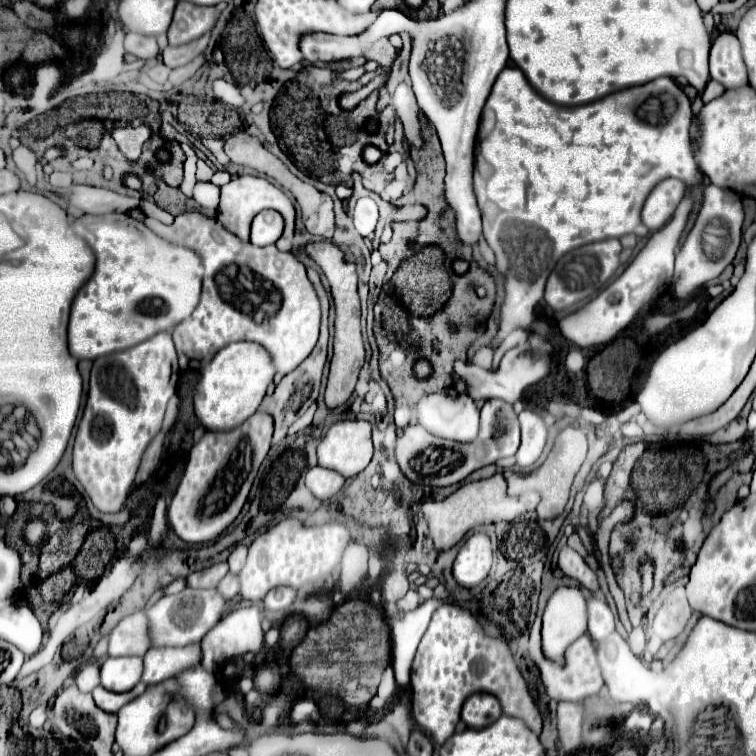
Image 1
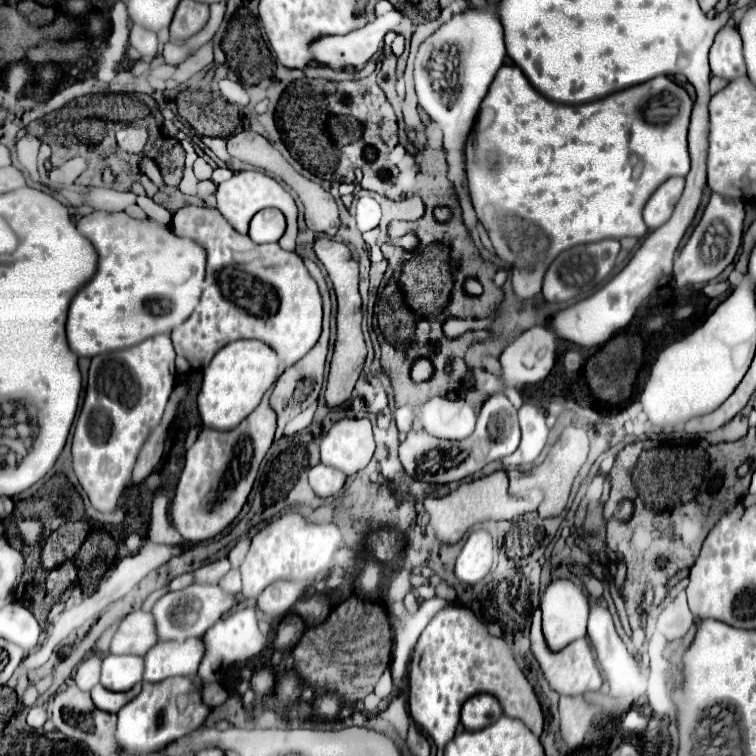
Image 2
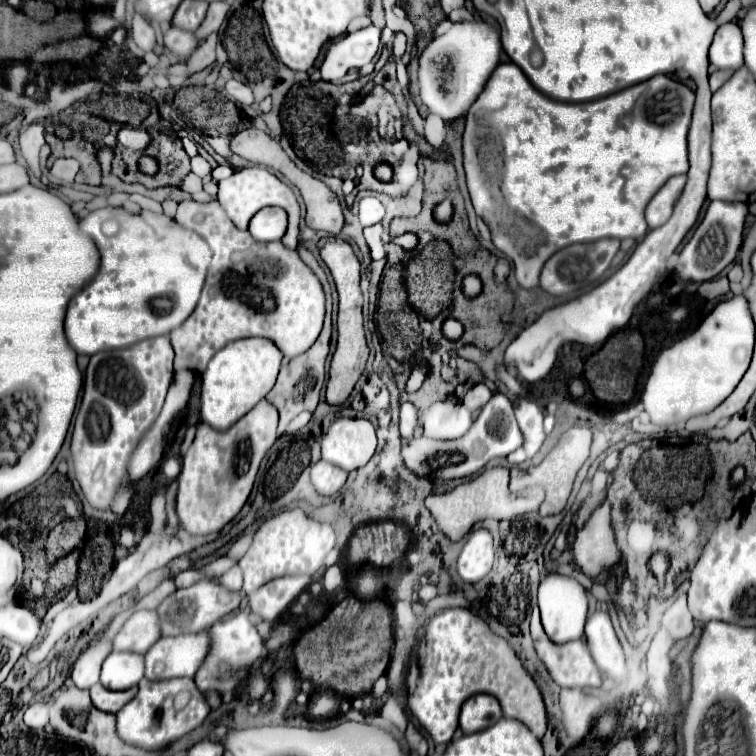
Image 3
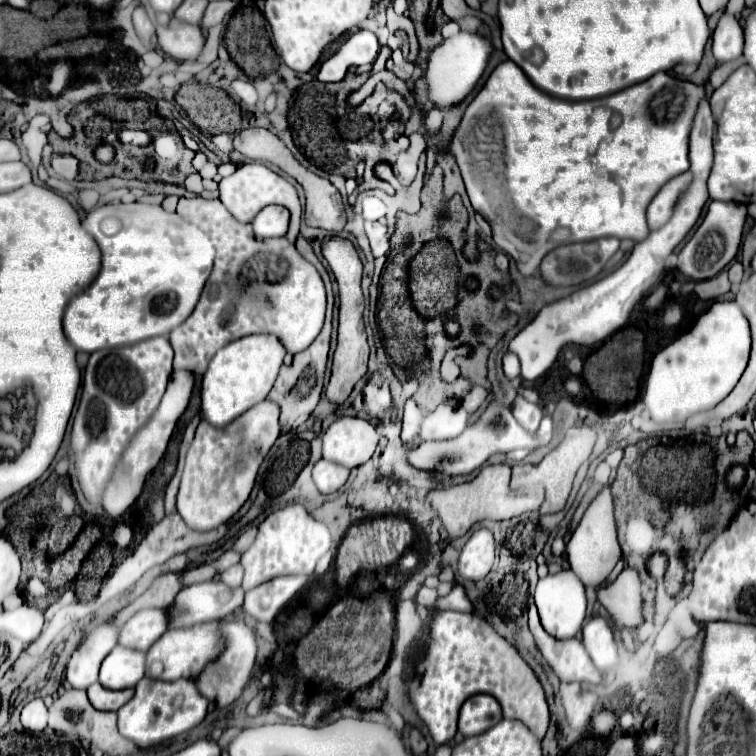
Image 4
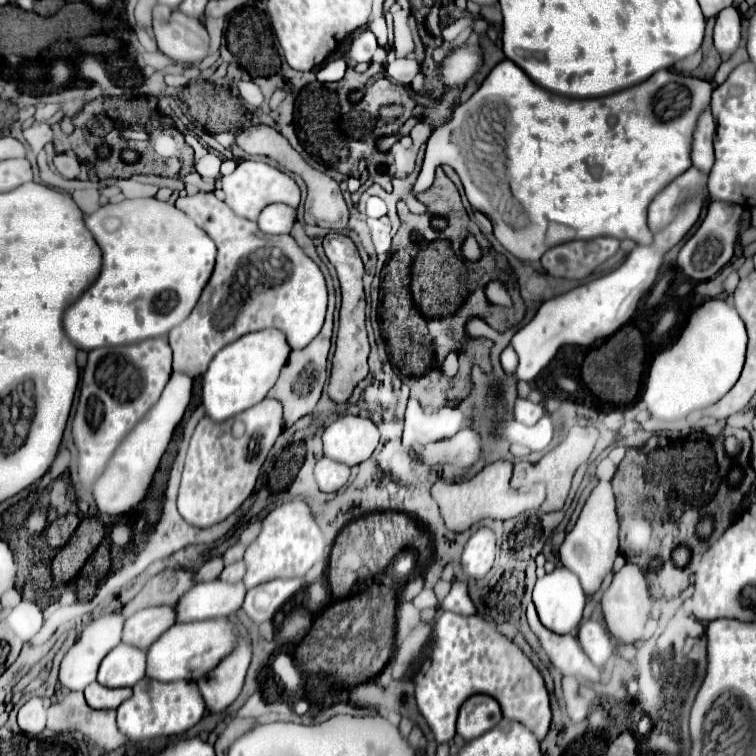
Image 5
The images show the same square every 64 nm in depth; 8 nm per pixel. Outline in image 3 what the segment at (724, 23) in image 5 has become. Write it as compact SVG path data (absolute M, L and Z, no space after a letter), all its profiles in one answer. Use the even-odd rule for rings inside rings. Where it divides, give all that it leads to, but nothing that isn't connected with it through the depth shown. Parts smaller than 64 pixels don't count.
M726 22L716 30L714 42L710 46L710 66L712 70L722 70L722 68L738 70L740 66L744 66L742 32L738 22Z

